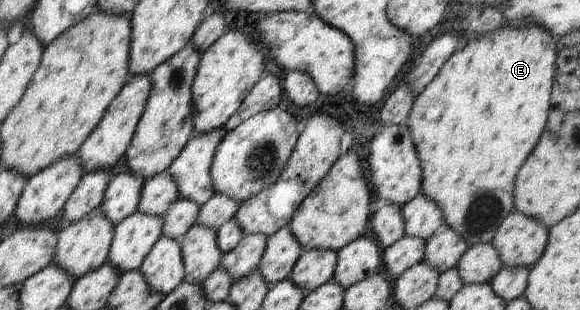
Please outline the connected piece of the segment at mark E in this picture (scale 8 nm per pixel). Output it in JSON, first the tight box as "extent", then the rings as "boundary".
{"extent":[405,24,558,246],"boundary":[[[509,24],[492,34],[486,34],[471,42],[463,43],[459,50],[446,60],[438,75],[425,87],[424,91],[420,92],[412,104],[405,126],[410,132],[420,162],[421,193],[440,208],[445,219],[444,226],[451,227],[469,246],[479,243],[490,244],[500,223],[510,215],[510,212],[514,211],[513,191],[517,173],[544,133],[549,116],[551,89],[555,83],[555,61],[558,53],[555,47],[554,36],[546,28],[536,24],[527,24],[524,28],[518,29]]]}

